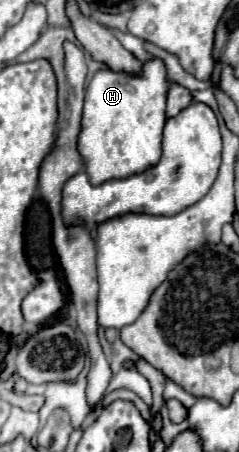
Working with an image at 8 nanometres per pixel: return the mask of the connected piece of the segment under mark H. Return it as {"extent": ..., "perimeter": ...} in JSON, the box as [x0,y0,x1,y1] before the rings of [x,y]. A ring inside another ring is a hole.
{"extent":[78,58,166,184],"perimeter":[[[160,58],[142,66],[142,76],[114,70],[100,70],[86,86],[82,132],[78,136],[78,152],[86,160],[92,184],[102,180],[128,178],[158,164],[162,154],[162,130],[166,124],[166,68]]]}

